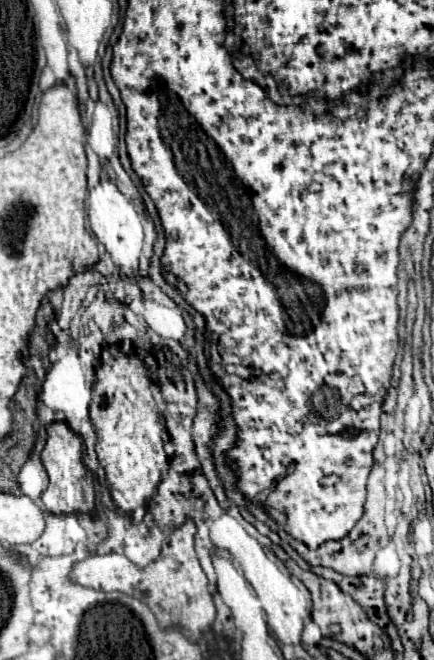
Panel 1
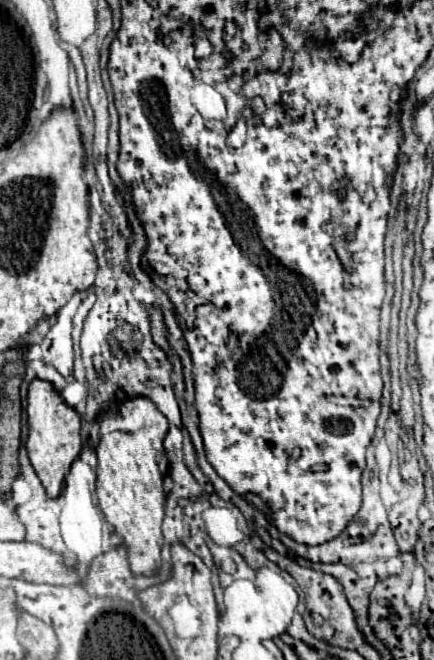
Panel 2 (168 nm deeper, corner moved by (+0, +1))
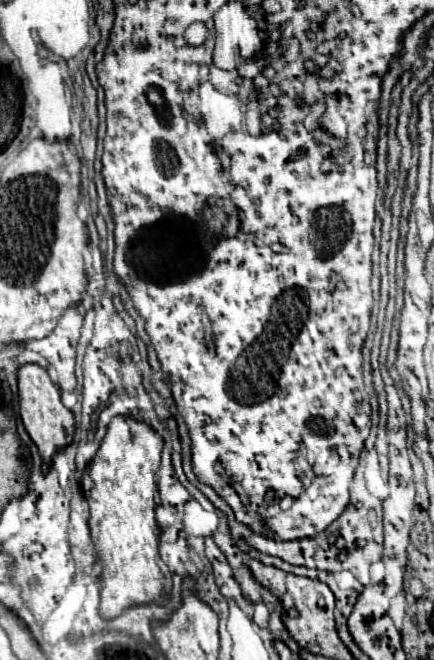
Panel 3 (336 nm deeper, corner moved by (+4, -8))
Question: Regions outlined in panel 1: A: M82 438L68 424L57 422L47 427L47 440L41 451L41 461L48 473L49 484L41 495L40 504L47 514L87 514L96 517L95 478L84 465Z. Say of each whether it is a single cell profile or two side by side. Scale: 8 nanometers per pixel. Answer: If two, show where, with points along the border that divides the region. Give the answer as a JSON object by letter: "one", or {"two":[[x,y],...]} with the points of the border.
{"A":"one"}

